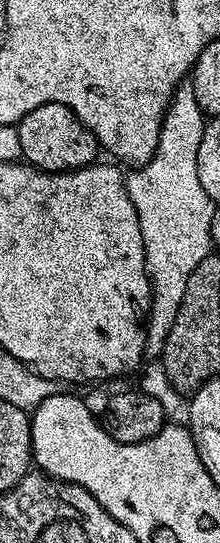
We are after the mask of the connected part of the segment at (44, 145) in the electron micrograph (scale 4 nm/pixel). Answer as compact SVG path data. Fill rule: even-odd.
M49 102L45 106L37 106L37 110L29 110L18 122L21 138L21 157L32 168L43 172L72 172L78 168L88 168L96 163L101 149L95 135L64 104Z

